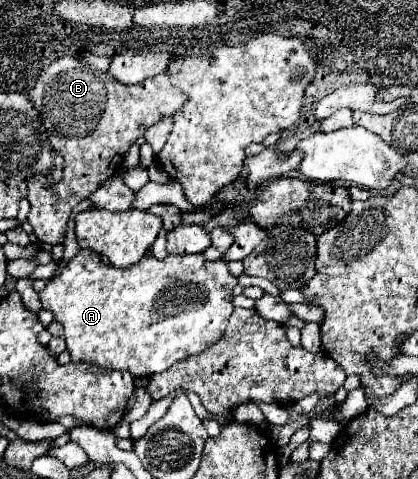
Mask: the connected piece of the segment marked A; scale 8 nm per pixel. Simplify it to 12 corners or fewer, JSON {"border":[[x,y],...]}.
{"border":[[202,255],[104,265],[38,295],[74,363],[162,373],[212,347],[236,277]]}

